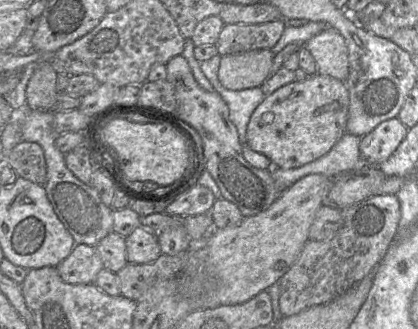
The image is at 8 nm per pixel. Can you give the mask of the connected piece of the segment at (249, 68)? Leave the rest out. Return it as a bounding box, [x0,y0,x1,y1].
[218,49,275,90]

